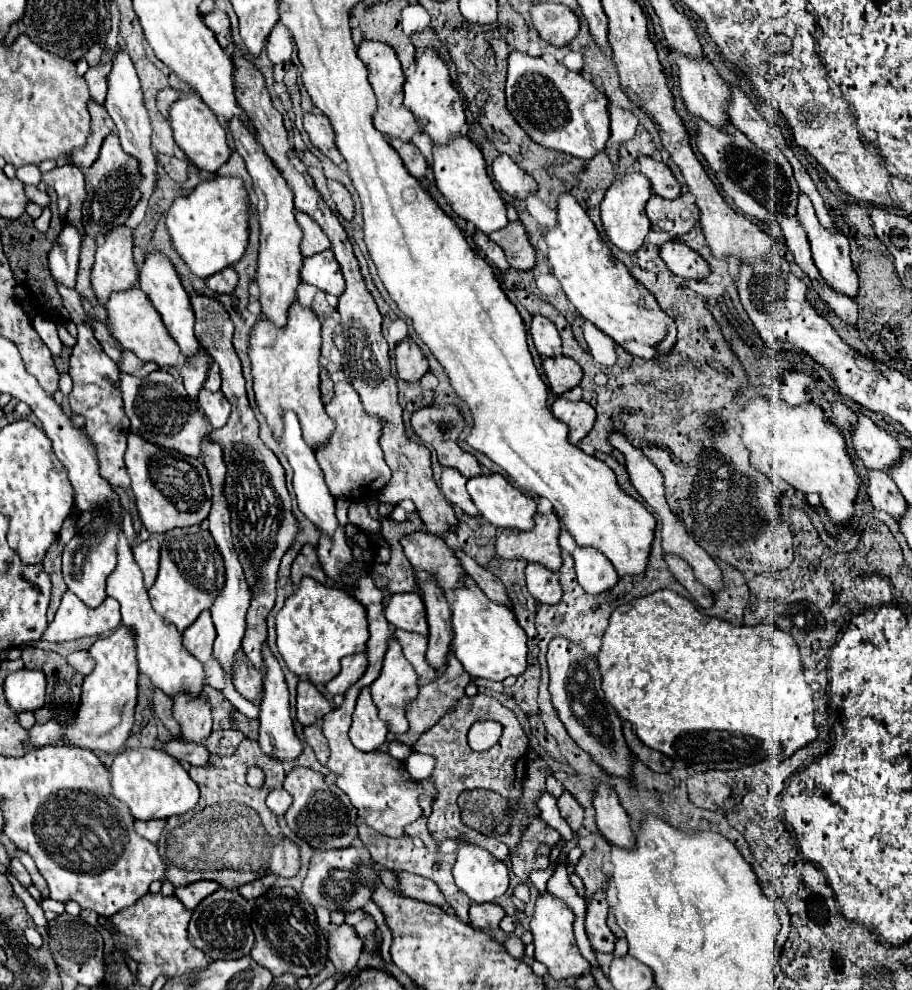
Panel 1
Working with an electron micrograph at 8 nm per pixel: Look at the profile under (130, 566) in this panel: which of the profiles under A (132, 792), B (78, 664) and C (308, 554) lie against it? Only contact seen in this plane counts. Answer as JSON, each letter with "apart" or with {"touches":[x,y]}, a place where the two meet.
{"A":"apart","B":"apart","C":"apart"}

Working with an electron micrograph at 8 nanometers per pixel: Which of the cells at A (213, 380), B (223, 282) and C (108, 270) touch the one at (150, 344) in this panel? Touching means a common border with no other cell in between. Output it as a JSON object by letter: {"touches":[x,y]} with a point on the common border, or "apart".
{"A":"apart","B":"apart","C":{"touches":[118,291]}}

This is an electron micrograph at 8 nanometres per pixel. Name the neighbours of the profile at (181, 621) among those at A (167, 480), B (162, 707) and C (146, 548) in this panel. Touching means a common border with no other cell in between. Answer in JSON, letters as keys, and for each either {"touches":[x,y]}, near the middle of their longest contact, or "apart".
{"A":{"touches":[183,527]},"B":"apart","C":{"touches":[158,567]}}

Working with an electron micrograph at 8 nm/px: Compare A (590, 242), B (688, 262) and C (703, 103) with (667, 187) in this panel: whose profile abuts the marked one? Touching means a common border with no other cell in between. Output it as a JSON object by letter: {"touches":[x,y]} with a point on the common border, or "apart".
{"A":"apart","B":"apart","C":"apart"}

